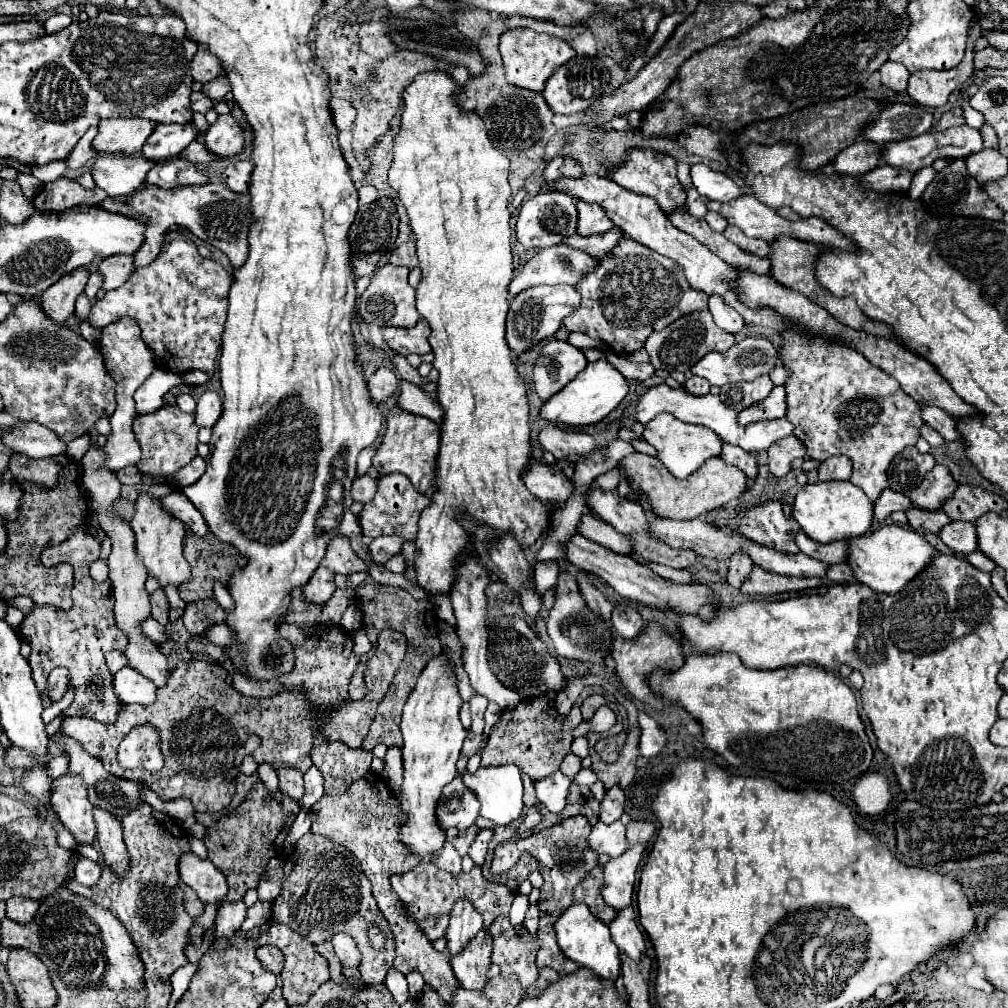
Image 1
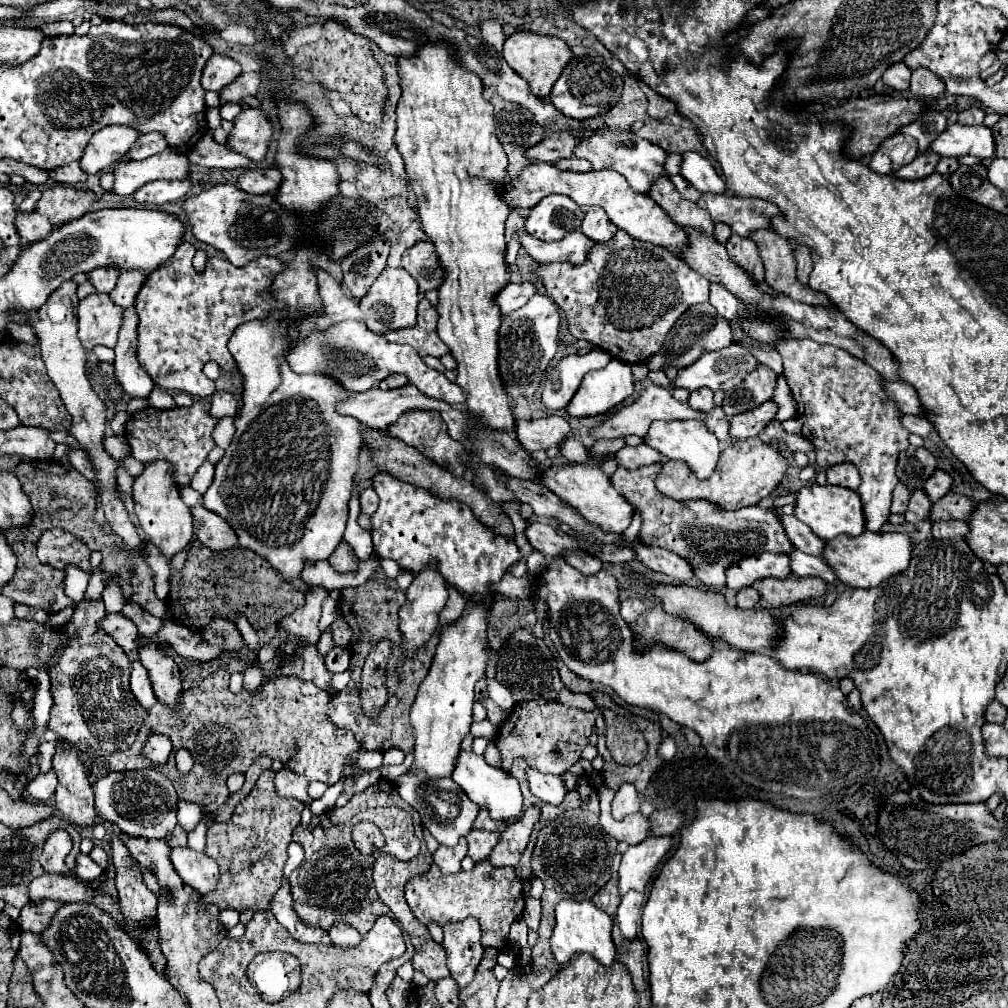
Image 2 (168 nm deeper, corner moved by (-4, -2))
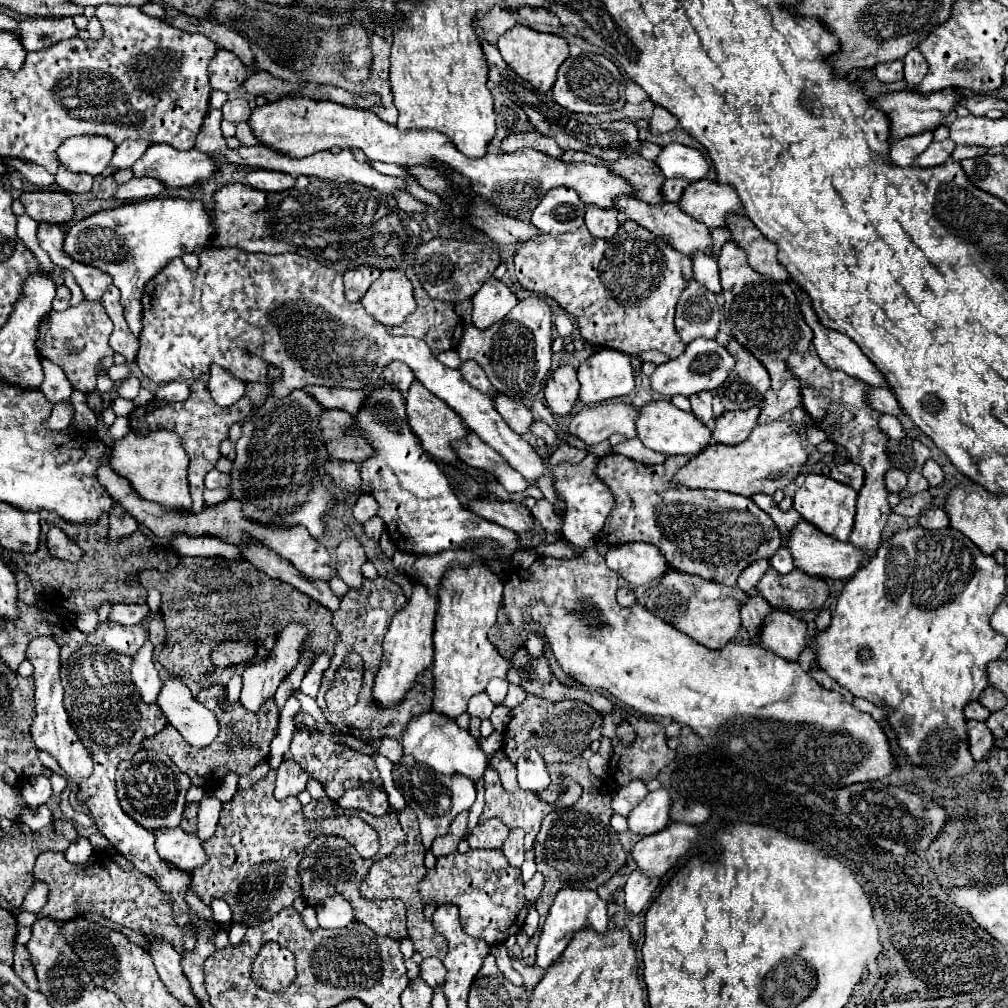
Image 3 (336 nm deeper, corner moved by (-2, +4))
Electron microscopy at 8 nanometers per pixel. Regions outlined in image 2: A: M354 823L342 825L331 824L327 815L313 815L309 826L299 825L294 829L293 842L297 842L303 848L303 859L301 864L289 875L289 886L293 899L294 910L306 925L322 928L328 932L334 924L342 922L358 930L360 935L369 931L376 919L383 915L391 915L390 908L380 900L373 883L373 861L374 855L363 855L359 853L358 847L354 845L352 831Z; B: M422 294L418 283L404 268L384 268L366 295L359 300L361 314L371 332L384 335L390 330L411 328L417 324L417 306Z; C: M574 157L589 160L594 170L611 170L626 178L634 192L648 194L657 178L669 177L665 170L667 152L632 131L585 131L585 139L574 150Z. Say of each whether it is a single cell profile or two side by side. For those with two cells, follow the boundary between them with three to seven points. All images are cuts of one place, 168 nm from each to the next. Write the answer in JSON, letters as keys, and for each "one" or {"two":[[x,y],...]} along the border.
{"A":"one","B":"one","C":"one"}

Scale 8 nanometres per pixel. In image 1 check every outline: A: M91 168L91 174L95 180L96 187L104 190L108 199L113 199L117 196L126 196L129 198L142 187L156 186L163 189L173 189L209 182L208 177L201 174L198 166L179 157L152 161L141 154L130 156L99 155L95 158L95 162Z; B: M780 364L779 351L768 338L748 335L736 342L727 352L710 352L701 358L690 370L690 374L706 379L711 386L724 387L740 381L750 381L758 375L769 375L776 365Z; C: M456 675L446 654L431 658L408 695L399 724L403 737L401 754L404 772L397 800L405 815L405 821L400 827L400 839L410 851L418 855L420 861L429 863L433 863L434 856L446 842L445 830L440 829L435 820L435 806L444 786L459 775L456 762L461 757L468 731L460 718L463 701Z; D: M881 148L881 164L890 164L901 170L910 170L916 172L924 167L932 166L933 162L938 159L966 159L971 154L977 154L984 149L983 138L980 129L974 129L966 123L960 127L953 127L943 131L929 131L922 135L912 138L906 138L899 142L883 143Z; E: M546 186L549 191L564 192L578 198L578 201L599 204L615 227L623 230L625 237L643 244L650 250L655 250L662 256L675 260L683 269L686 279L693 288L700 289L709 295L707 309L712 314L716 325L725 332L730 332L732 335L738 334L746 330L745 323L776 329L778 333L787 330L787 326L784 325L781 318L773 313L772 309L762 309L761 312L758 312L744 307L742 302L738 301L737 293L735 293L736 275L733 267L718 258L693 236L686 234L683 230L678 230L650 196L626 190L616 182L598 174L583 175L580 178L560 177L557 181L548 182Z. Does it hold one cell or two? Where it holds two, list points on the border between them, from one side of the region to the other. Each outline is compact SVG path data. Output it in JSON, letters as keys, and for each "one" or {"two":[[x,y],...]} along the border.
{"A":{"two":[[156,161],[146,174],[143,186]]},"B":"one","C":"one","D":"one","E":{"two":[[709,295],[717,293],[740,314],[745,322]]}}

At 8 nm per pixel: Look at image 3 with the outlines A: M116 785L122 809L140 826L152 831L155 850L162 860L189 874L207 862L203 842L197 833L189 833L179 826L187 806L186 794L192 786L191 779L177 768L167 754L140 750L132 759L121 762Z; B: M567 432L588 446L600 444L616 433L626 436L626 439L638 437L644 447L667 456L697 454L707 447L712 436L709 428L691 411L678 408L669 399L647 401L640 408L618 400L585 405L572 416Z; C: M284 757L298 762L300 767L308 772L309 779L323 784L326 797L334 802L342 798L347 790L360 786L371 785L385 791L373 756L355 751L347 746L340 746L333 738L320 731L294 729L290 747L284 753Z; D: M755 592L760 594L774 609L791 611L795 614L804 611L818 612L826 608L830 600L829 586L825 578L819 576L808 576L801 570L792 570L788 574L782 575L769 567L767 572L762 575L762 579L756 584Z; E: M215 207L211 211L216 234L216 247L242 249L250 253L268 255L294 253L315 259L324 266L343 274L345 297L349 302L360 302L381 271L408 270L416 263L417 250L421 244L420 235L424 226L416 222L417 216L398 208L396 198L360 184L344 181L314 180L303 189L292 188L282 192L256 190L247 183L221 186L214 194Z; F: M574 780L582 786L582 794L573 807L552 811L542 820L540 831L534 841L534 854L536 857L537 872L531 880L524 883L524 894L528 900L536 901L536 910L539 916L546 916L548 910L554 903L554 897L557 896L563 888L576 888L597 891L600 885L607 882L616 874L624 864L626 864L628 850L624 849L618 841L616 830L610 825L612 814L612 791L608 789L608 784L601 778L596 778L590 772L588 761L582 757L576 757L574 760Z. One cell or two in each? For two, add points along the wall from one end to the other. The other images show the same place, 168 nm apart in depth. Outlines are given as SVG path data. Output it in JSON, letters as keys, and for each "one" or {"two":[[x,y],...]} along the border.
{"A":{"two":[[178,825],[166,828],[153,828],[151,830]]},"B":{"two":[[638,408],[634,421],[635,434],[637,436]]},"C":"one","D":"one","E":{"two":[[380,271],[372,265],[359,265],[342,273]]},"F":{"two":[[537,872],[543,877],[544,885],[536,901]]}}

